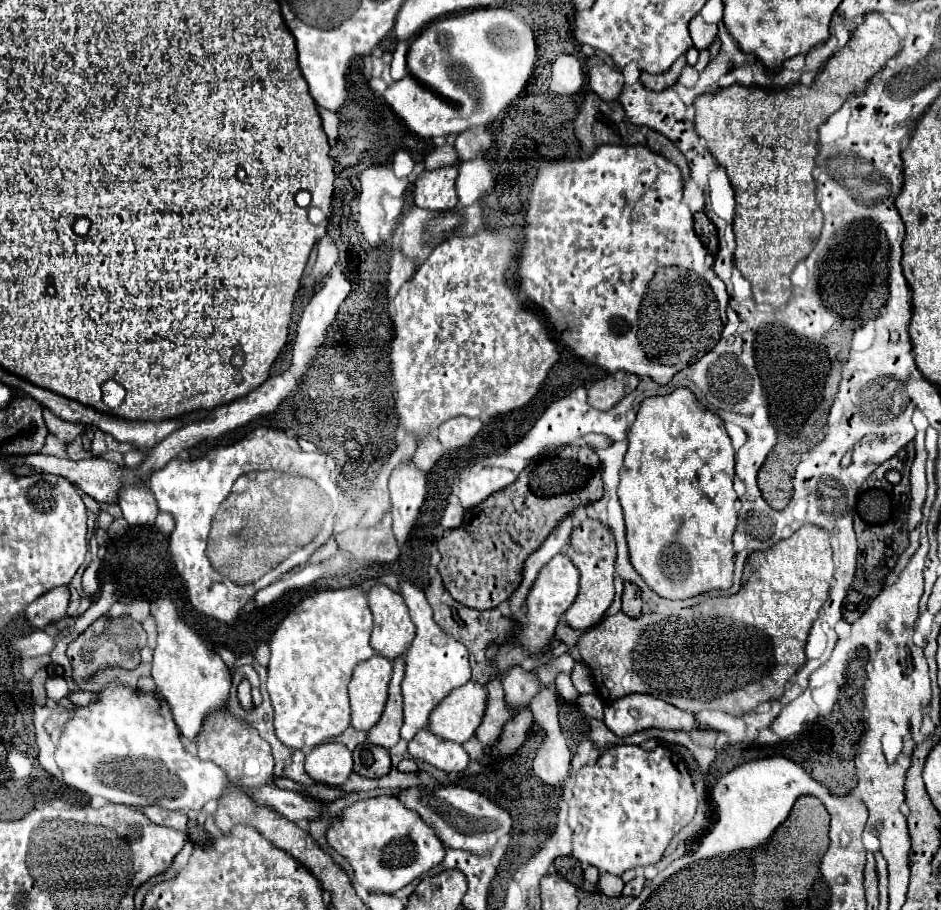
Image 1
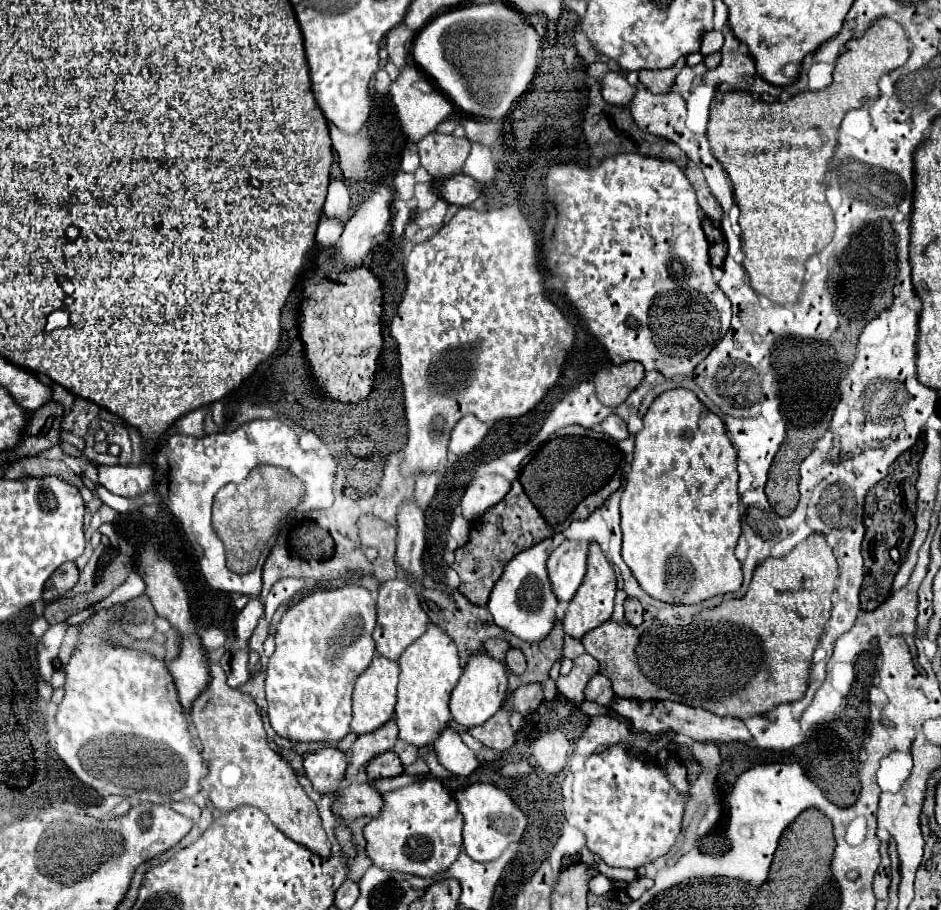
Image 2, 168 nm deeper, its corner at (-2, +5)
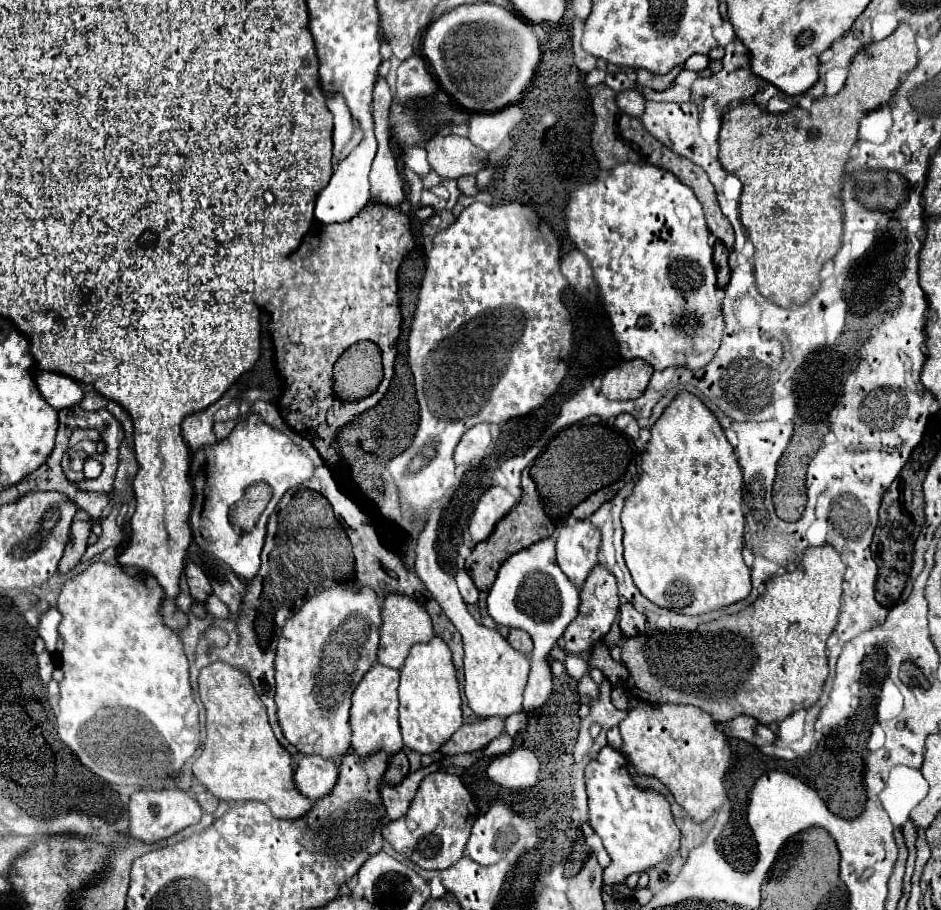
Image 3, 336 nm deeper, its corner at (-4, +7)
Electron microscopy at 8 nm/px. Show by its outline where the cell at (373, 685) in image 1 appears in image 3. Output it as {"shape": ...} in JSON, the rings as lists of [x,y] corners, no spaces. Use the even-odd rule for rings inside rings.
{"shape":[[[376,663],[358,683],[352,693],[350,707],[350,729],[352,729],[352,753],[358,757],[368,757],[384,751],[388,757],[402,751],[402,735],[399,725],[399,700],[396,689],[399,686],[399,670],[390,669],[386,665]]]}

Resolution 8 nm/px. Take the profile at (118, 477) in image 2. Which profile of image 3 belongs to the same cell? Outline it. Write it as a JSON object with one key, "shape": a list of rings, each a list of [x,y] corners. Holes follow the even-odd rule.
{"shape":[[[90,457],[90,459],[84,461],[84,471],[82,473],[84,473],[86,479],[96,479],[102,473],[102,463]]]}

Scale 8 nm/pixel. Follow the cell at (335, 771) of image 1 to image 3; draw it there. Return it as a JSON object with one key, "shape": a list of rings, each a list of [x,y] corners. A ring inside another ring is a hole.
{"shape":[[[302,755],[296,759],[294,787],[310,801],[328,795],[336,779],[338,779],[338,767],[334,761],[322,759],[318,755]]]}

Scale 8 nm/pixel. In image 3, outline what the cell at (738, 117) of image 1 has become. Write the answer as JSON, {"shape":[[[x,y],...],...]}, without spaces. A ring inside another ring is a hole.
{"shape":[[[900,23],[896,33],[874,41],[872,45],[864,47],[850,65],[850,75],[844,89],[834,97],[820,97],[812,103],[806,111],[802,107],[792,107],[786,113],[774,115],[758,107],[756,103],[744,103],[732,107],[722,117],[720,129],[720,163],[726,171],[732,171],[744,185],[744,193],[740,197],[740,211],[742,211],[742,225],[748,233],[748,239],[754,243],[754,275],[758,291],[774,301],[780,307],[792,307],[806,303],[820,287],[820,269],[822,265],[832,259],[840,245],[842,245],[842,175],[844,165],[848,161],[850,149],[858,141],[858,123],[860,119],[884,107],[892,93],[900,87],[900,79],[908,75],[918,65],[918,49],[916,49],[916,33],[906,25]]]}

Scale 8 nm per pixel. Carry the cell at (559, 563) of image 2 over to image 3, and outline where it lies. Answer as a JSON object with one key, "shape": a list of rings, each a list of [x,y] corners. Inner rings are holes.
{"shape":[[[568,519],[558,525],[556,557],[560,569],[576,587],[582,587],[588,573],[594,569],[600,547],[600,531],[588,521]]]}

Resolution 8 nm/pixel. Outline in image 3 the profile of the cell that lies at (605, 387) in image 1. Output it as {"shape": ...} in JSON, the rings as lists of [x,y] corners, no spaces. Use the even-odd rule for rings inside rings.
{"shape":[[[644,359],[622,361],[614,369],[610,369],[602,379],[602,393],[608,399],[638,399],[654,373],[654,367],[648,365]]]}

